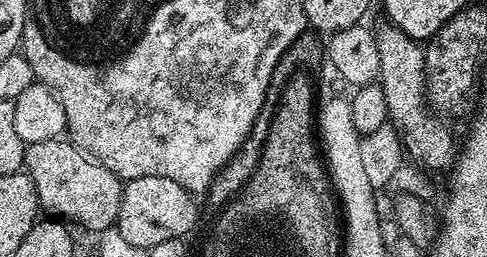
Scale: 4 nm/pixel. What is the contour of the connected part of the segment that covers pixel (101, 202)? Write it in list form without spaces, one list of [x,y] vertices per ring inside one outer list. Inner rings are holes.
[[[70,139],[28,144],[23,167],[37,190],[39,207],[44,213],[67,222],[76,220],[81,227],[88,228],[94,234],[116,227],[124,181],[113,175],[103,164],[92,160]]]

